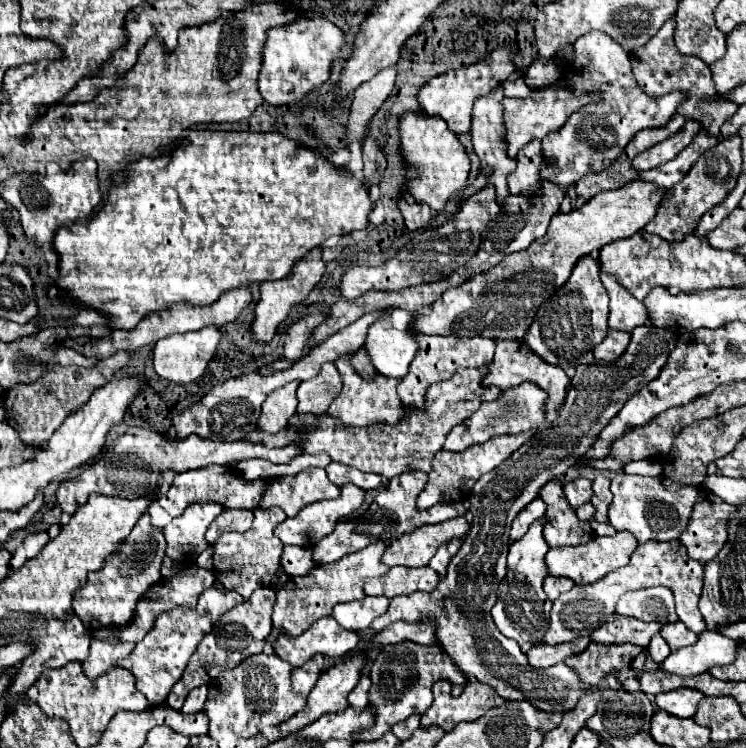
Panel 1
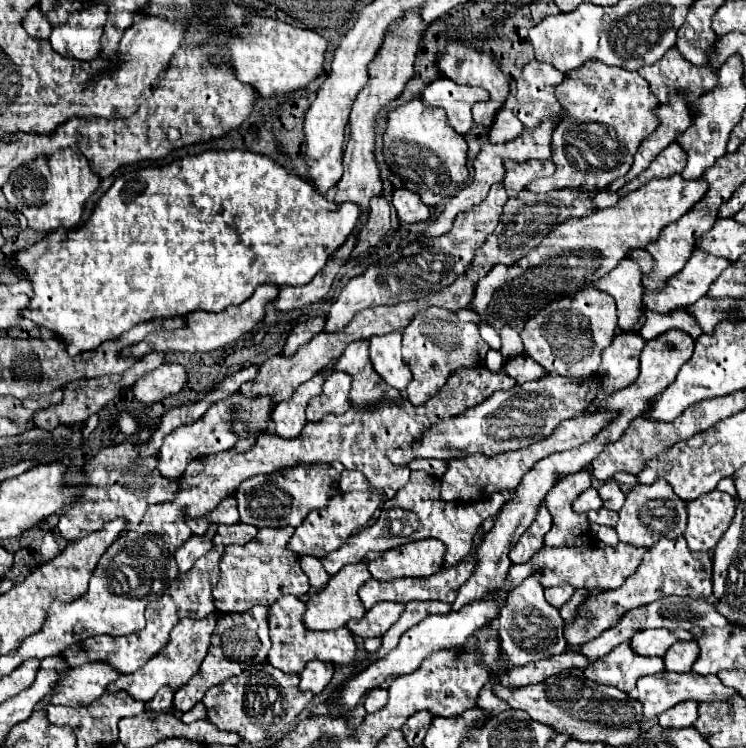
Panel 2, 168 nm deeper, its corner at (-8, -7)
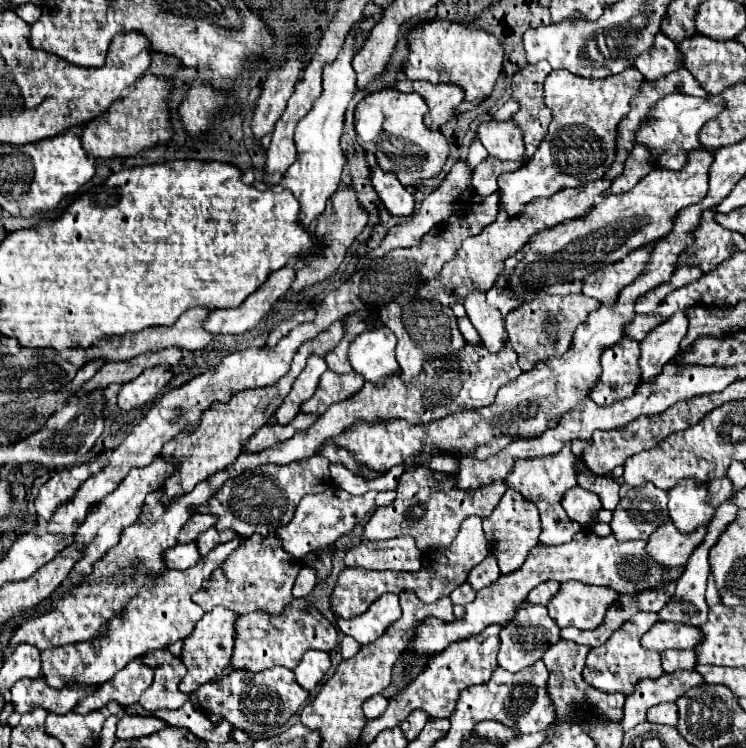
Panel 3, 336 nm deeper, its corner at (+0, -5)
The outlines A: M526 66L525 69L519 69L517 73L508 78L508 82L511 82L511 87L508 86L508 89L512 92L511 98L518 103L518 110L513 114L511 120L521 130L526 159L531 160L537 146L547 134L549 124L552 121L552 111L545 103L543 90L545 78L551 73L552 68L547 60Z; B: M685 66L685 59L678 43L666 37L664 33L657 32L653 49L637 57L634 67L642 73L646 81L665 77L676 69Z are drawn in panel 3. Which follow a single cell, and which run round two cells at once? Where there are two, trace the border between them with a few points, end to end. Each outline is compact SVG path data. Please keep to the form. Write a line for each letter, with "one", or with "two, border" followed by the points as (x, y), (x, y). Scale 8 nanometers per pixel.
A: one
B: one

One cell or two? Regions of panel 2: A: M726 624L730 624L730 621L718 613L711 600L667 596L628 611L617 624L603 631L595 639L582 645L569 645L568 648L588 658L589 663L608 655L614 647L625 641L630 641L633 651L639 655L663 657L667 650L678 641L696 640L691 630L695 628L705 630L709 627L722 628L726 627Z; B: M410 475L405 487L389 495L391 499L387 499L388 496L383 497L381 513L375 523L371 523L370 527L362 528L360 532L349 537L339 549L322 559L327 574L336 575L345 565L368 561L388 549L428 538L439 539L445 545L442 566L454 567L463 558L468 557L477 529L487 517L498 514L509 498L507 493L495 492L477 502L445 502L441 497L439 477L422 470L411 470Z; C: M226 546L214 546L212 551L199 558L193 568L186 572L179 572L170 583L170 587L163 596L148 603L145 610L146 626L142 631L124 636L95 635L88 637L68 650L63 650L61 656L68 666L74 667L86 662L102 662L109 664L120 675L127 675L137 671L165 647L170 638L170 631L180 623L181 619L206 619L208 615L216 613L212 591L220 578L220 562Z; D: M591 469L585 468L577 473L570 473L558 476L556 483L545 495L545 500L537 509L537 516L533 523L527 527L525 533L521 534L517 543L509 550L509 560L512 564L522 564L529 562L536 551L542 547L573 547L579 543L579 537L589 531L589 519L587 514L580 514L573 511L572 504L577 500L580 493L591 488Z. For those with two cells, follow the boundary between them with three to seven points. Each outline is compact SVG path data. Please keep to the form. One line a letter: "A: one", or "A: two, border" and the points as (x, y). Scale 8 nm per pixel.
A: two, border (690, 631), (679, 627), (671, 629), (652, 627), (639, 630), (630, 640)
B: one
C: one
D: two, border (544, 503), (551, 518), (551, 526), (543, 537), (544, 545)

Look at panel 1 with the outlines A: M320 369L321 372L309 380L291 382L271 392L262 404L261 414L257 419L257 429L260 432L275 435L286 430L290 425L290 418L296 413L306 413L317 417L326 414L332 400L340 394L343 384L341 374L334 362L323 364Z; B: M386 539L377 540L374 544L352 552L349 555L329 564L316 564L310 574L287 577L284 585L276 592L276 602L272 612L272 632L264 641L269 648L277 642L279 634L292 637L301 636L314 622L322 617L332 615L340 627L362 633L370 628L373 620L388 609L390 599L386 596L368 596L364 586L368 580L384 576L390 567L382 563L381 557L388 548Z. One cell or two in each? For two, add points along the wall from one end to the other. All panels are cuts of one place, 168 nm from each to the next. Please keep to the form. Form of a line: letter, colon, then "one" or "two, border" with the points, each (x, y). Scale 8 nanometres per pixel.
A: two, border (300, 382), (295, 390), (297, 412)
B: two, border (366, 595), (361, 599), (337, 603), (332, 608), (332, 614)

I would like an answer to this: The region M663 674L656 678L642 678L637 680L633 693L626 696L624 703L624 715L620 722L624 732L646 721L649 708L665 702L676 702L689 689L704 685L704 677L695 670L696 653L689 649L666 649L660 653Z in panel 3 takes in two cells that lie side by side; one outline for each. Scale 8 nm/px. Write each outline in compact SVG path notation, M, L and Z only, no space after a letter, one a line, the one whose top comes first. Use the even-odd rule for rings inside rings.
M666 649L660 653L661 664L665 673L690 670L696 666L696 653L689 649Z
M694 669L661 674L656 678L637 680L633 693L626 696L620 722L624 732L646 721L649 708L665 702L676 702L689 689L704 685L704 677Z

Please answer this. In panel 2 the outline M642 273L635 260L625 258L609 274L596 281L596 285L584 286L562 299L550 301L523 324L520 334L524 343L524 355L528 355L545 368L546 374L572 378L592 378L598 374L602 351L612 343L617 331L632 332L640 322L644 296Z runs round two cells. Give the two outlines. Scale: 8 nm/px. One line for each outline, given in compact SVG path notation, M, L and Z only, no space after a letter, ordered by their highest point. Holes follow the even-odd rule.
M625 258L594 285L602 293L613 297L620 332L632 332L636 323L640 322L640 315L643 312L643 276L644 273L636 261Z
M594 285L550 301L523 324L520 334L524 355L545 368L546 374L572 378L592 378L598 374L602 351L618 331L616 303Z

